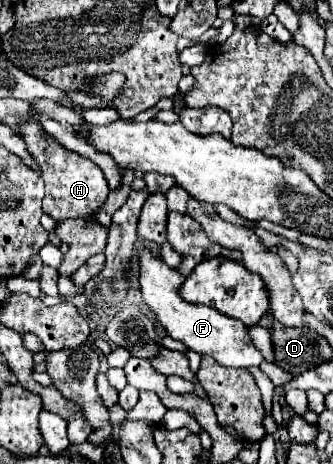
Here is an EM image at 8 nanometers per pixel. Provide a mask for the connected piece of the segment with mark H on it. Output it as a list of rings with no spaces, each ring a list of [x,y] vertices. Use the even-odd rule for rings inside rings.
[[[30,110],[30,114],[32,114],[32,120],[22,124],[22,140],[26,142],[36,162],[42,166],[42,178],[46,184],[46,196],[42,204],[44,214],[52,216],[58,222],[66,218],[92,218],[92,214],[102,206],[102,202],[110,192],[110,186],[102,170],[72,150],[66,150],[62,146],[46,146],[46,142],[40,138],[42,126],[38,122],[38,116],[34,110]]]

